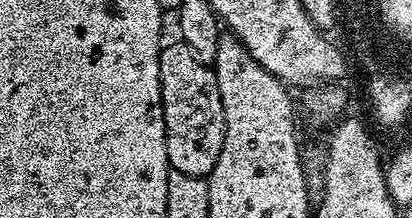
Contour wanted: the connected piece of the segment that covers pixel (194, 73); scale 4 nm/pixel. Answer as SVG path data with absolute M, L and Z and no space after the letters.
M180 39L166 44L159 59L161 102L169 168L184 175L208 178L224 141L224 109L214 70Z

